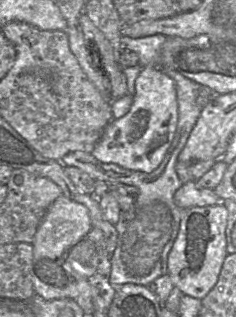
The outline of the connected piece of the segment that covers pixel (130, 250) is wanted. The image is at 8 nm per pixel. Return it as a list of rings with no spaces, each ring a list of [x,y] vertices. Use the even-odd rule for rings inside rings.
[[[160,66],[159,68],[175,82],[178,102],[178,123],[172,144],[163,161],[154,171],[146,173],[126,169],[115,163],[103,163],[96,159],[91,153],[82,151],[70,152],[60,160],[64,166],[74,166],[83,172],[86,172],[95,181],[102,180],[109,185],[123,183],[126,185],[132,185],[139,190],[135,204],[129,210],[121,211],[119,220],[115,225],[118,239],[115,251],[111,256],[110,273],[110,283],[114,287],[119,287],[124,284],[149,286],[156,278],[168,274],[168,255],[178,235],[180,221],[184,211],[183,208],[180,208],[174,202],[174,195],[183,184],[176,173],[176,164],[178,162],[178,157],[203,109],[203,107],[200,107],[197,104],[197,96],[199,95],[200,88],[205,85],[198,84],[177,71],[174,74],[170,72],[167,67]]]

